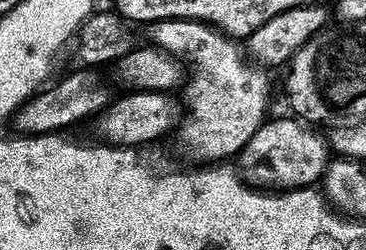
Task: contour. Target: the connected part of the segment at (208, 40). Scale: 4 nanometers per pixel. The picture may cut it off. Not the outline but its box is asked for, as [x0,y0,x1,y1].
[149,18,270,164]

